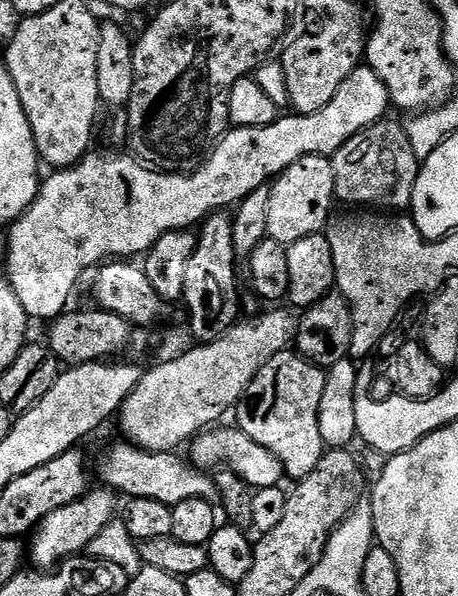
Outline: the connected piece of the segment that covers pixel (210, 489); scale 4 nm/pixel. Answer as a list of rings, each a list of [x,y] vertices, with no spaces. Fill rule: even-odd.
[[[113,444],[97,458],[97,470],[108,489],[127,498],[160,500],[173,507],[183,500],[205,499],[215,502],[219,493],[214,477],[190,461],[177,456],[174,451],[141,450],[131,444]]]

